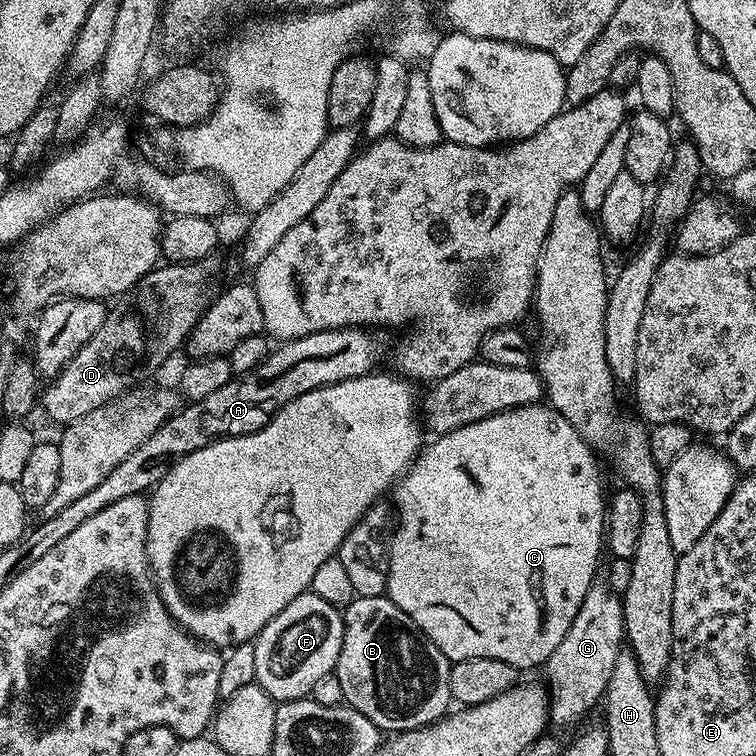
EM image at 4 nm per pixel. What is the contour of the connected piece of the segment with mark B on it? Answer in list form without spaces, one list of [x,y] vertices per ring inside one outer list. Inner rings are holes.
[[[387,595],[357,596],[344,605],[342,615],[344,637],[335,673],[342,686],[345,704],[358,710],[358,714],[366,714],[366,718],[370,718],[370,722],[374,722],[374,726],[378,726],[384,734],[422,728],[449,711],[452,700],[450,662],[446,654],[442,654],[442,650],[438,650],[438,646],[434,646],[434,642],[424,636],[422,629],[396,603],[389,600]]]

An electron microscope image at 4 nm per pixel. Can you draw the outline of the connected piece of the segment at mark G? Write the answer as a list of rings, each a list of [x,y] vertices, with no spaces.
[[[596,578],[586,596],[582,599],[582,606],[578,609],[578,614],[574,615],[574,620],[570,628],[562,637],[562,642],[558,644],[558,650],[550,654],[546,665],[548,680],[548,719],[553,725],[560,728],[568,728],[575,720],[580,719],[592,707],[601,703],[604,691],[609,682],[610,670],[614,666],[614,658],[622,651],[622,643],[625,641],[624,635],[624,606],[619,595],[612,593],[612,588],[602,578]]]

